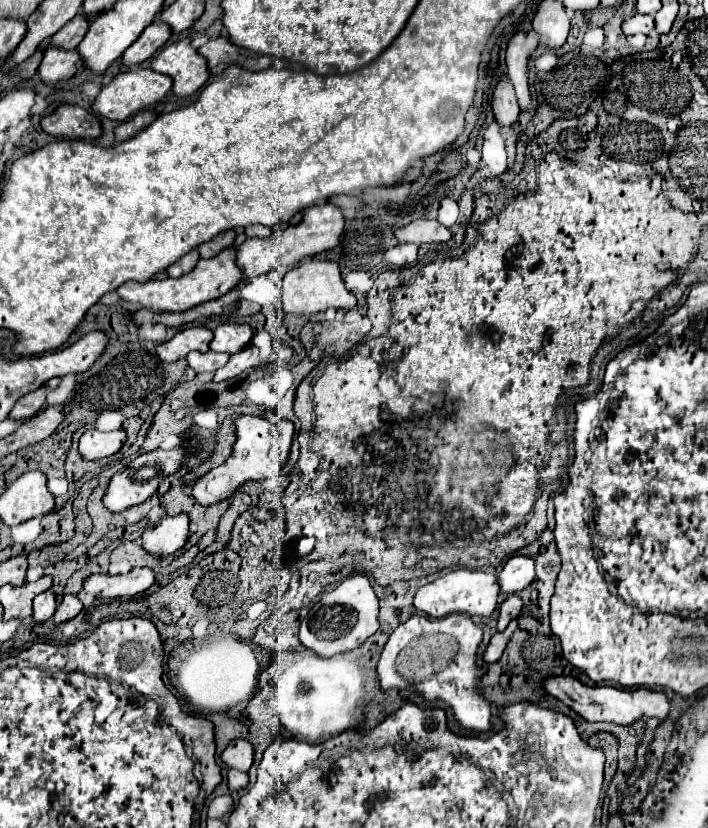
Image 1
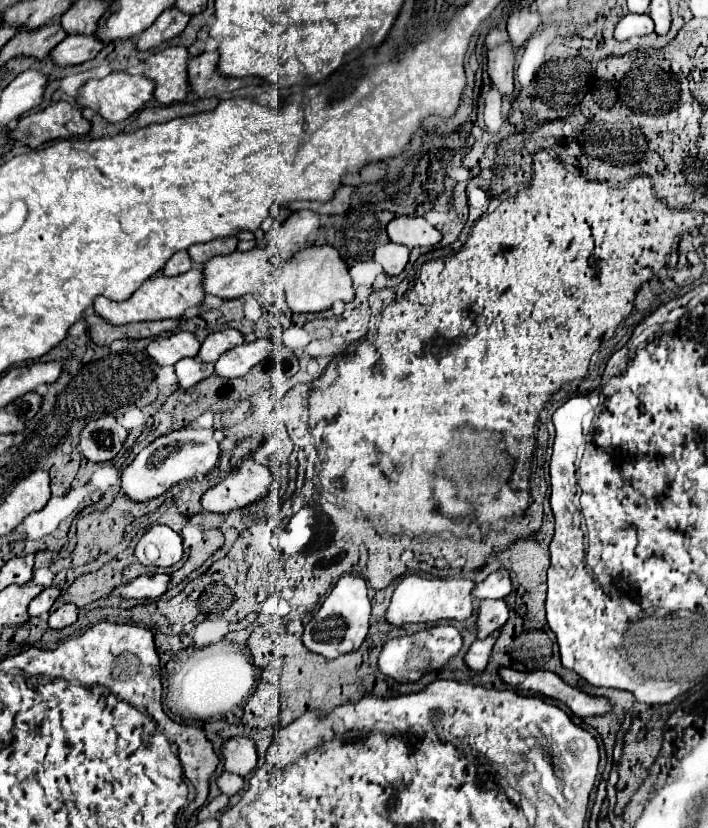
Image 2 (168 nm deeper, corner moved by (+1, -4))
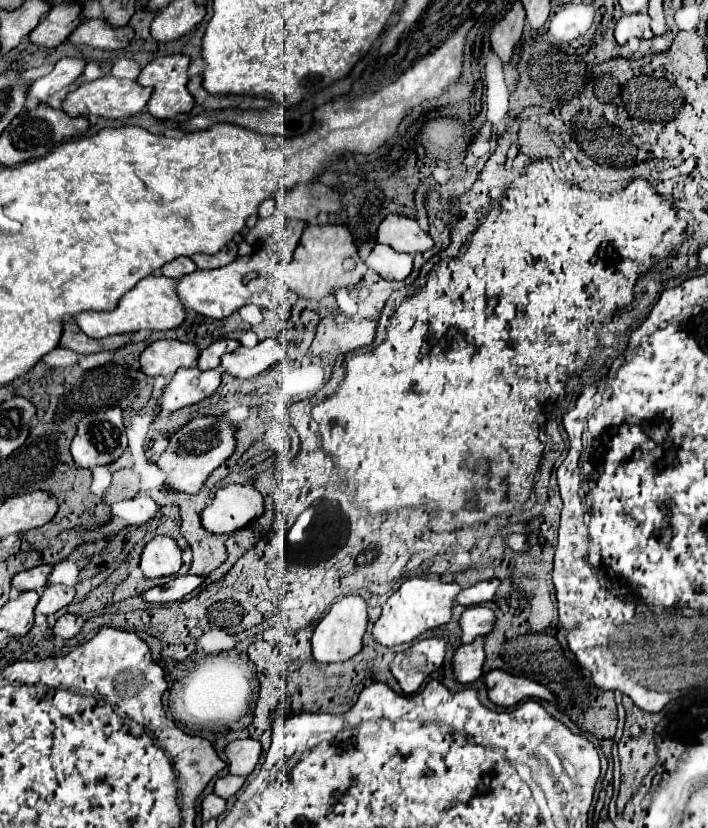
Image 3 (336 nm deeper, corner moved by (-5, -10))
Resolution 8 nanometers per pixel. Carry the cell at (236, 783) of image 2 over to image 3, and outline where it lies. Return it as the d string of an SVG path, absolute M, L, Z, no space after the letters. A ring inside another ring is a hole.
M227 774L227 776L223 776L223 778L219 778L219 780L215 782L215 790L213 790L213 792L215 792L217 796L221 796L221 798L227 800L227 798L235 796L235 794L241 790L243 782L245 782L245 778Z

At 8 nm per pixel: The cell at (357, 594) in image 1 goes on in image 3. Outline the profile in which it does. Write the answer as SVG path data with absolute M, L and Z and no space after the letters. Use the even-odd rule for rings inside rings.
M345 596L337 600L331 610L319 620L313 632L313 658L317 662L345 662L355 656L363 646L363 634L367 628L367 604L361 596Z

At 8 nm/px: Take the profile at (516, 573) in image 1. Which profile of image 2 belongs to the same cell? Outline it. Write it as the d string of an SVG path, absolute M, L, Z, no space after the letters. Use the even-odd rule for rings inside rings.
M497 570L493 572L485 582L477 584L477 588L473 590L475 598L505 598L511 592L511 574L507 570Z

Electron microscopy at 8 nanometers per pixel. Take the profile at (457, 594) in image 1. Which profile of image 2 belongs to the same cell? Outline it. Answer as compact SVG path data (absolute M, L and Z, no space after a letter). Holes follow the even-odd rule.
M403 578L391 598L387 620L393 626L403 626L405 622L437 622L437 620L465 620L473 614L473 588L477 582L467 578Z

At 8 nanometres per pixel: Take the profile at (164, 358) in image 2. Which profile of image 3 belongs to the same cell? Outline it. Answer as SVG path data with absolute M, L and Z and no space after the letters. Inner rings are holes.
M157 340L141 352L141 370L147 376L169 376L179 368L191 368L197 364L199 350L191 342Z

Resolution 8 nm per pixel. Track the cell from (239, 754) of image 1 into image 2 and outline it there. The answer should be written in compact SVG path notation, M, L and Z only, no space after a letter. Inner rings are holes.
M231 738L221 748L225 772L247 776L257 766L255 744L249 738Z

